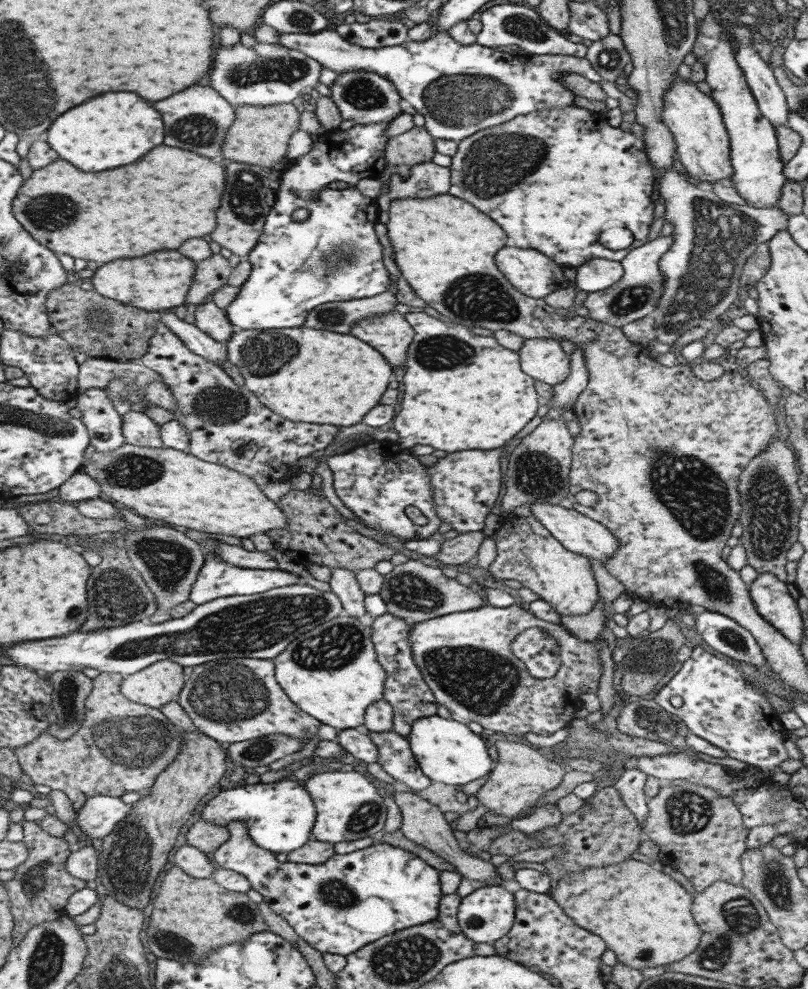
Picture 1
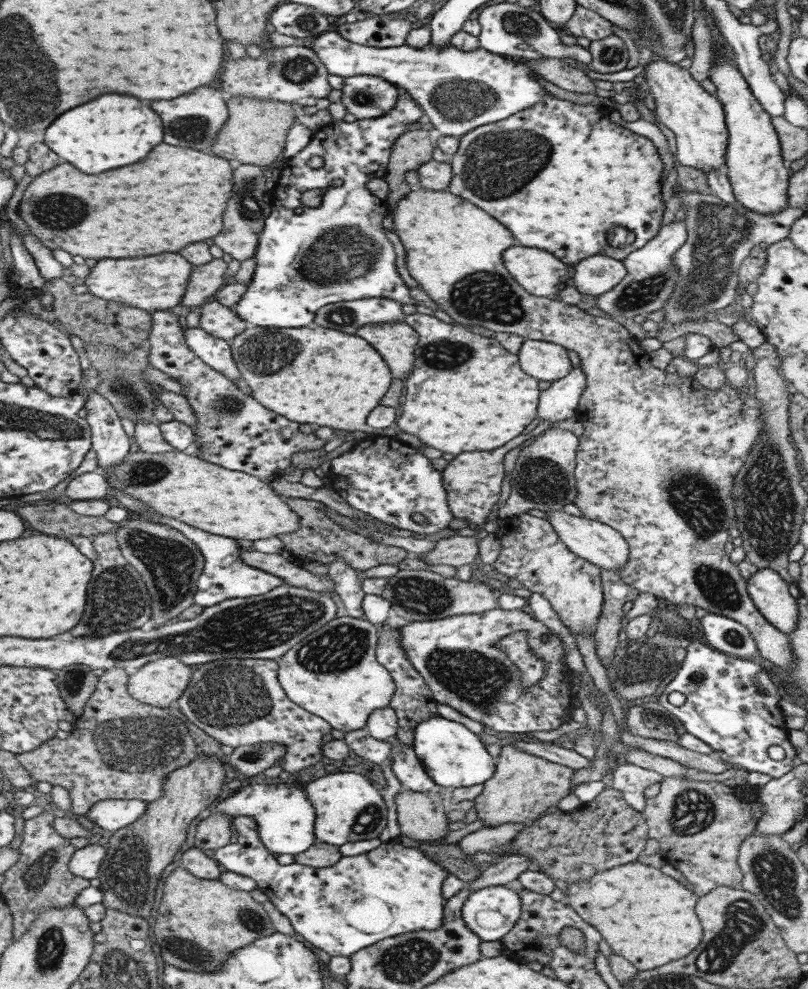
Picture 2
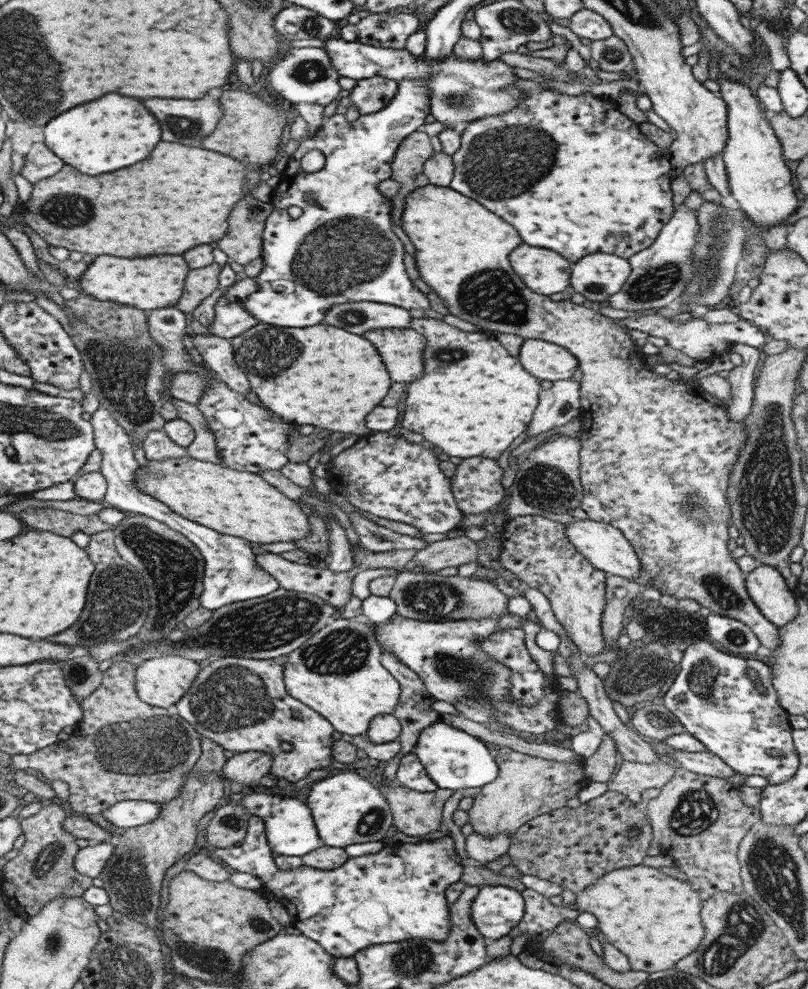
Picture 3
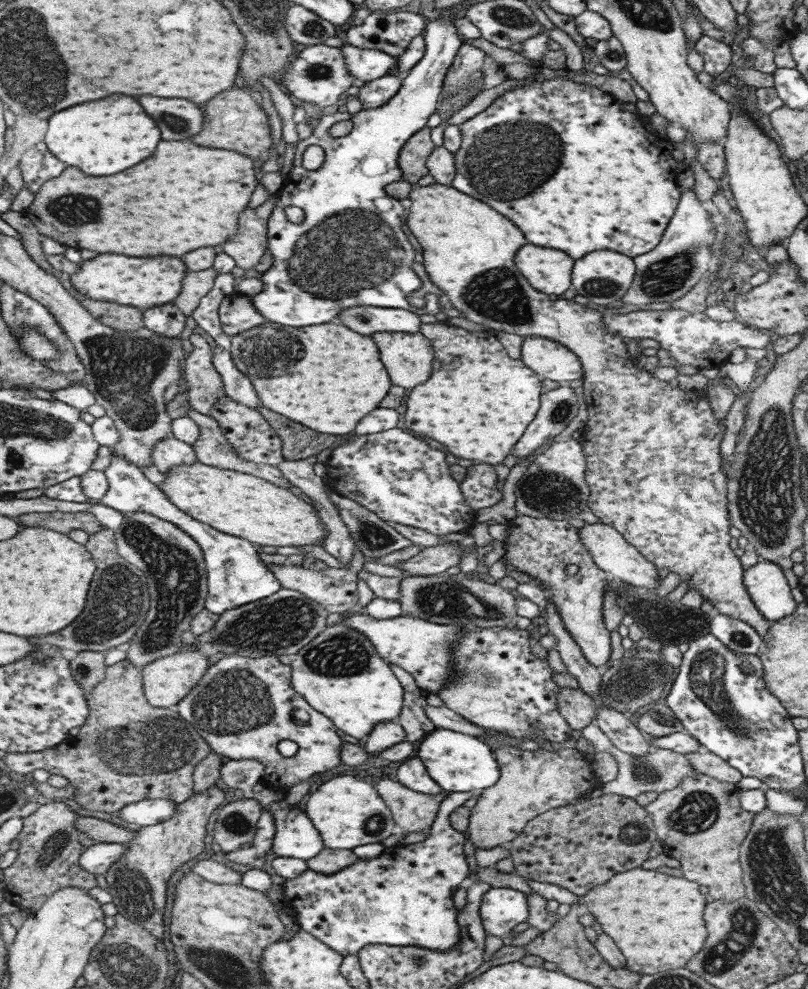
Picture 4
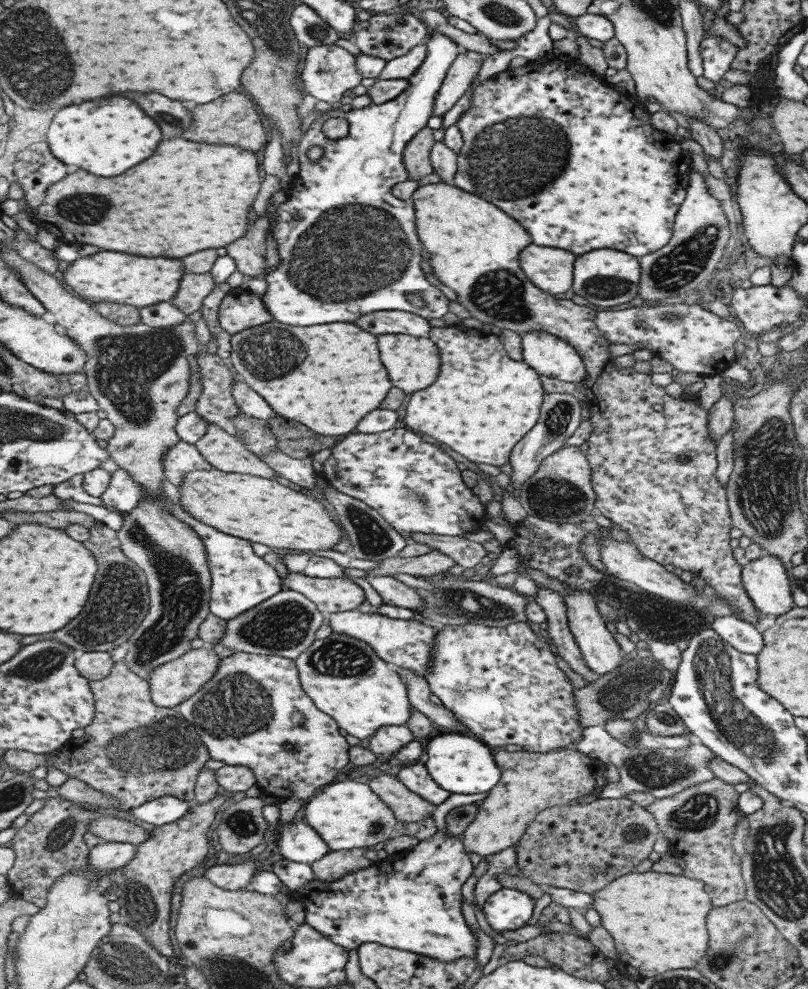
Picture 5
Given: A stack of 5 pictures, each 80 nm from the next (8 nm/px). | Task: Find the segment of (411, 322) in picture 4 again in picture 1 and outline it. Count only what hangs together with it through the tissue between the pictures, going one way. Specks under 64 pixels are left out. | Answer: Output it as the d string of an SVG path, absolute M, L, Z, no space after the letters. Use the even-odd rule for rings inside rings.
M391 291L381 292L369 298L321 303L307 312L303 327L347 334L349 326L353 326L353 322L357 320L395 312L395 303L397 300Z

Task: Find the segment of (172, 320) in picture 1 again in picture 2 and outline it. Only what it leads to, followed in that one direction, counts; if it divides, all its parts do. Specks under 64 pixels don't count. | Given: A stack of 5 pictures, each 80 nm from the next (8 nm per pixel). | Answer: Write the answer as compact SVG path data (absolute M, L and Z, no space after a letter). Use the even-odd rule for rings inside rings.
M185 328L183 336L185 344L195 356L236 384L236 379L241 376L233 362L229 341L215 338L199 328Z

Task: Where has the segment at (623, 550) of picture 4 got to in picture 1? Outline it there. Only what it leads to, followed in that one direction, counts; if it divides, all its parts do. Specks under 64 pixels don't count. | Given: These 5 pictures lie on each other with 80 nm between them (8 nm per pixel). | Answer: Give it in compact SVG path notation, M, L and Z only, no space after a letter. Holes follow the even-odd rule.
M532 502L528 504L528 507L532 517L543 524L543 528L557 542L560 542L561 546L565 547L565 550L570 550L575 554L580 554L587 558L591 557L601 562L608 559L616 551L617 539L605 529L605 526L601 526L599 522L587 518L579 511L546 502Z

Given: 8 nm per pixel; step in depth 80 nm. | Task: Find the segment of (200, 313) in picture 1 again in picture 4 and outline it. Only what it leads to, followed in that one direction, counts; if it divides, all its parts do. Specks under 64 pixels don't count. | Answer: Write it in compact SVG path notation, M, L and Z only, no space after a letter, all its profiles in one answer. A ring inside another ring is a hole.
M231 294L218 306L219 324L225 335L237 335L262 324L265 319L255 311L251 297Z

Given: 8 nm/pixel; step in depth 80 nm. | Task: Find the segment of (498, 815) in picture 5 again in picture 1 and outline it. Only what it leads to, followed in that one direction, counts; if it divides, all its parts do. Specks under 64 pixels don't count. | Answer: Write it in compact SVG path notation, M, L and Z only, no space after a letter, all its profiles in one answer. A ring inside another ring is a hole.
M494 737L492 744L497 751L497 763L493 765L493 770L489 772L487 780L480 786L476 793L479 805L485 806L487 812L499 816L531 815L532 806L534 810L541 796L548 790L554 789L563 780L566 769L555 764L552 758L547 758L541 751L533 750L525 744L509 742L506 737Z

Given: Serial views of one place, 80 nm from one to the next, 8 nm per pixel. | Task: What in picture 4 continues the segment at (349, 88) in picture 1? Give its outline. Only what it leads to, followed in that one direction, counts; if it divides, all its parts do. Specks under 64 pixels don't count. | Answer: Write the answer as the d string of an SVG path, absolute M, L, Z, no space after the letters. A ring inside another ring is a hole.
M385 75L372 81L364 82L355 95L363 110L377 108L386 103L400 87L400 77Z

